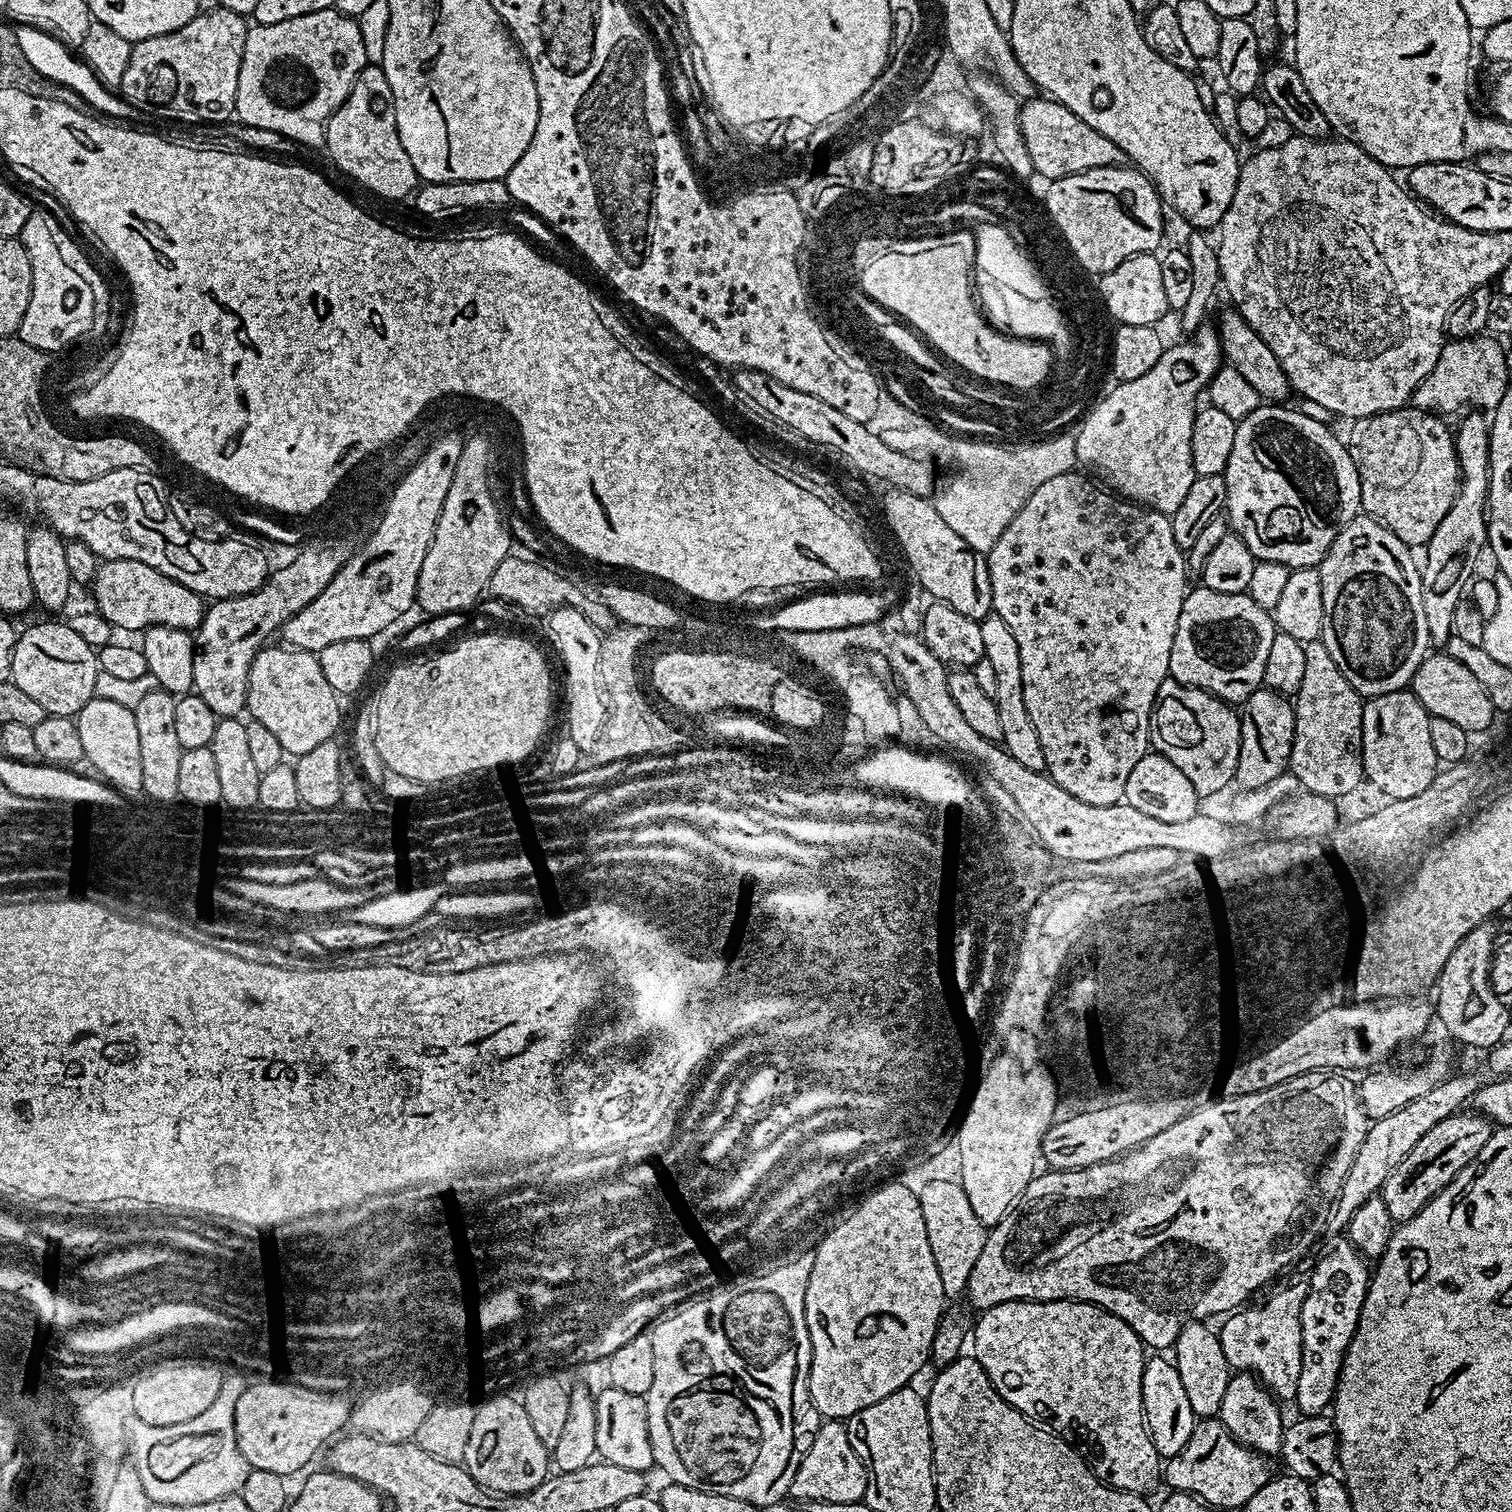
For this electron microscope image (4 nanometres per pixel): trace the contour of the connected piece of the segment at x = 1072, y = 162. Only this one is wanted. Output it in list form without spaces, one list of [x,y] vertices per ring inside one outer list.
[[[1033,98],[1020,104],[1020,130],[1029,150],[1030,159],[1037,177],[1045,176],[1045,181],[1061,180],[1079,172],[1089,172],[1095,168],[1114,168],[1125,163],[1126,157],[1106,134],[1098,134],[1094,126],[1086,126],[1078,114],[1051,98]]]

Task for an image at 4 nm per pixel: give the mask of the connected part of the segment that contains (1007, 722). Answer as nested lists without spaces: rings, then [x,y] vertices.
[[[989,614],[979,621],[982,630],[982,646],[984,647],[984,659],[990,662],[994,669],[994,694],[993,700],[998,706],[998,719],[1002,725],[1002,747],[1014,758],[1014,762],[1022,762],[1022,766],[1035,772],[1044,772],[1044,755],[1042,754],[1042,742],[1038,742],[1038,730],[1034,730],[1034,722],[1030,722],[1030,714],[1026,714],[1026,698],[1022,686],[1022,662],[1018,654],[1018,642],[1014,642],[1014,634],[1010,634],[1010,626],[1002,622],[1002,618],[995,614]]]

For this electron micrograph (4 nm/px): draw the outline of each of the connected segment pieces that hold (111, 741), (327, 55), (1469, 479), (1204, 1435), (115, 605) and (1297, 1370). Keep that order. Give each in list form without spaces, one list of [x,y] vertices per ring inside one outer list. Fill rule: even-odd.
[[[93,698],[82,706],[82,710],[74,717],[78,726],[78,734],[82,738],[82,750],[84,760],[92,763],[97,768],[99,775],[117,792],[128,796],[140,796],[143,793],[142,786],[142,753],[138,746],[138,722],[134,722],[133,709],[122,706],[121,703]]]
[[[335,7],[299,15],[285,22],[251,25],[239,66],[235,115],[252,128],[268,130],[306,146],[321,147],[325,122],[348,96],[353,82],[367,64],[359,21],[355,17],[342,15]]]
[[[1464,420],[1454,432],[1454,443],[1456,446],[1456,462],[1460,465],[1460,476],[1462,479],[1458,484],[1456,499],[1452,501],[1450,510],[1446,518],[1438,526],[1438,530],[1432,532],[1432,537],[1426,545],[1428,557],[1422,560],[1422,610],[1426,610],[1426,626],[1428,627],[1428,638],[1433,645],[1444,646],[1449,637],[1453,635],[1452,615],[1456,612],[1456,607],[1460,604],[1460,599],[1465,599],[1466,589],[1473,579],[1475,558],[1478,552],[1487,545],[1488,542],[1488,522],[1486,515],[1486,505],[1488,502],[1488,463],[1490,454],[1488,453],[1488,433],[1490,424],[1484,420]]]
[[[1204,1418],[1197,1423],[1195,1430],[1190,1434],[1190,1442],[1186,1442],[1186,1446],[1182,1446],[1179,1454],[1167,1457],[1162,1468],[1162,1480],[1165,1485],[1169,1484],[1167,1486],[1169,1489],[1189,1492],[1192,1496],[1196,1496],[1205,1504],[1214,1506],[1218,1510],[1224,1510],[1224,1508],[1240,1510],[1243,1509],[1246,1502],[1250,1502],[1250,1498],[1254,1498],[1254,1494],[1258,1494],[1258,1490],[1262,1490],[1262,1486],[1266,1486],[1266,1482],[1270,1478],[1268,1464],[1264,1460],[1267,1459],[1261,1453],[1246,1447],[1245,1444],[1239,1444],[1219,1419]]]
[[[105,560],[96,569],[92,596],[96,599],[95,611],[99,612],[113,629],[125,628],[128,632],[139,633],[145,628],[161,624],[167,628],[195,630],[204,617],[205,601],[197,592],[166,578],[154,566],[133,560]]]
[[[1301,1278],[1276,1292],[1257,1308],[1244,1306],[1231,1313],[1218,1328],[1220,1345],[1229,1365],[1245,1364],[1273,1397],[1291,1401],[1298,1390],[1298,1376],[1302,1373],[1302,1304],[1308,1296],[1309,1284]]]

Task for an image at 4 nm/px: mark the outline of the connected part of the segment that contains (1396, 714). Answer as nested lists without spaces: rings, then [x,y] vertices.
[[[1411,690],[1382,694],[1364,700],[1362,758],[1367,783],[1385,792],[1388,800],[1411,798],[1426,790],[1437,776],[1438,761],[1430,743],[1432,717]]]

